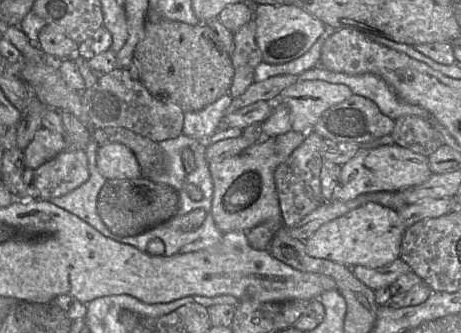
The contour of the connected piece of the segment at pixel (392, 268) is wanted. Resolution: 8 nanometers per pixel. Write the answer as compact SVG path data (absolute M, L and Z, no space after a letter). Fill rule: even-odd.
M398 258L383 267L368 268L362 265L352 267L355 276L373 290L392 285L399 277L412 271L410 265Z

